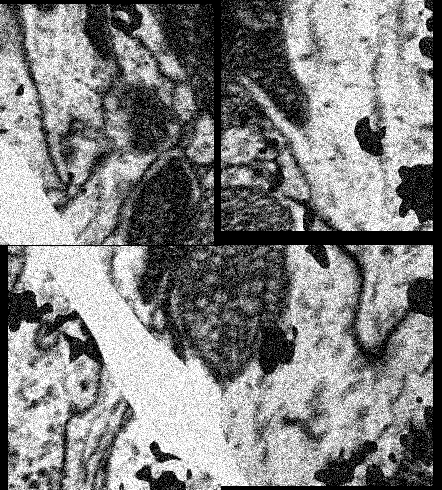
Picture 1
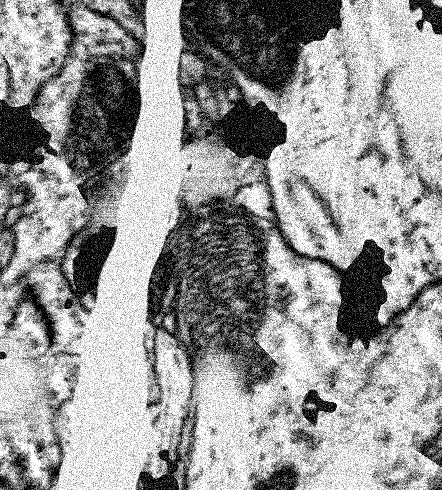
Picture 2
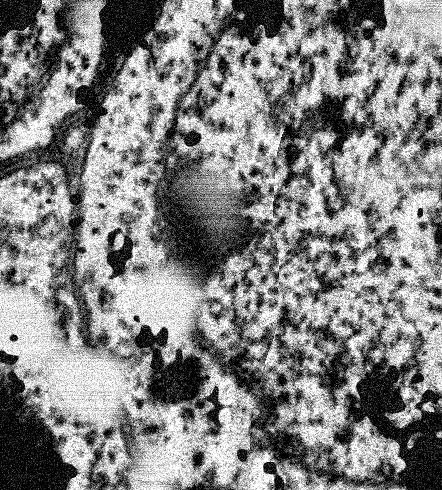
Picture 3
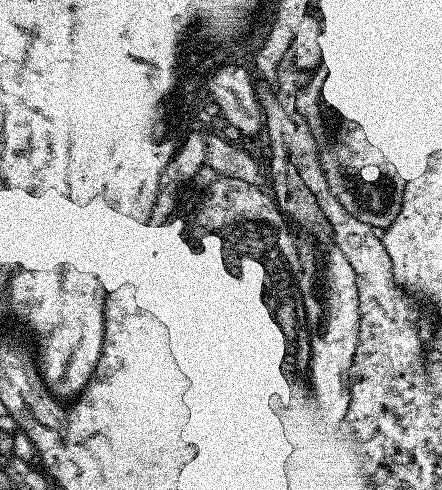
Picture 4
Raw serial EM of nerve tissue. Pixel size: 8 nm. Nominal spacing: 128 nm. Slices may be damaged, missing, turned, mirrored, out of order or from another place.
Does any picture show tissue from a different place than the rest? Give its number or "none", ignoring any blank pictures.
3

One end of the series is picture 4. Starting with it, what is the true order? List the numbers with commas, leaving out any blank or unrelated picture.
4, 1, 2

